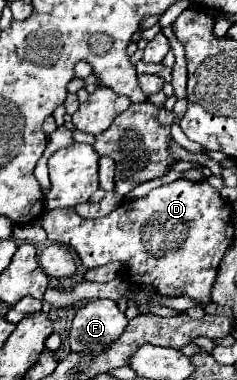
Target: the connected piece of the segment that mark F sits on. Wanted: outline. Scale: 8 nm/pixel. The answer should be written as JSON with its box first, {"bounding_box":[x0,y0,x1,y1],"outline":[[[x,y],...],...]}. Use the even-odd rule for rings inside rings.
{"bounding_box":[68,300,128,354],"outline":[[[94,300],[74,316],[68,336],[70,352],[100,354],[126,330],[128,318],[118,310],[114,300]]]}

